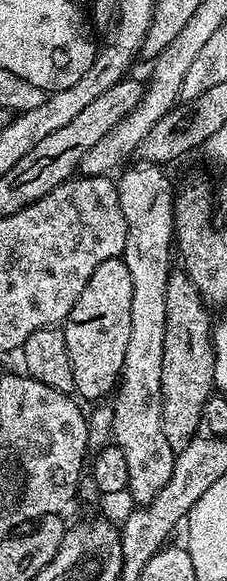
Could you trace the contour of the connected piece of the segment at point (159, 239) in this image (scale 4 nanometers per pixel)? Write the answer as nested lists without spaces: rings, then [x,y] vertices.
[[[134,164],[116,181],[120,211],[124,211],[126,224],[121,259],[132,275],[132,332],[128,335],[128,347],[124,350],[122,376],[118,379],[116,394],[112,399],[112,441],[120,447],[120,451],[124,451],[124,459],[128,462],[126,488],[129,496],[134,496],[138,505],[147,505],[158,494],[160,487],[172,479],[176,456],[176,451],[168,447],[168,439],[164,439],[160,383],[164,367],[164,327],[168,323],[168,279],[172,272],[170,253],[172,257],[172,242],[175,240],[176,189],[170,186],[170,177],[161,164]]]

